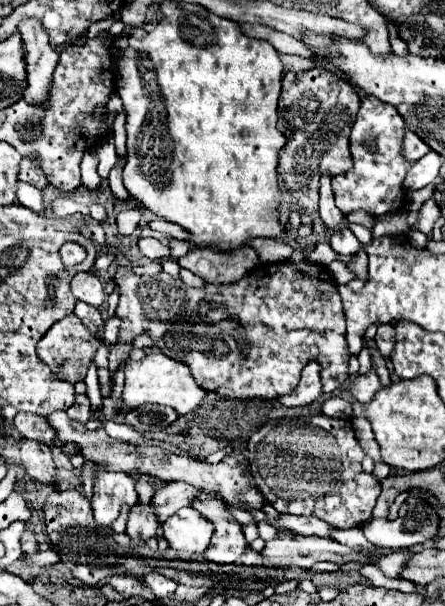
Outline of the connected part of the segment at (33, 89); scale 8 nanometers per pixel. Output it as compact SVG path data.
M24 19L18 25L22 39L26 43L26 63L28 63L28 89L24 99L30 103L44 103L46 91L50 87L50 77L58 63L58 51L50 47L48 33L40 21Z

